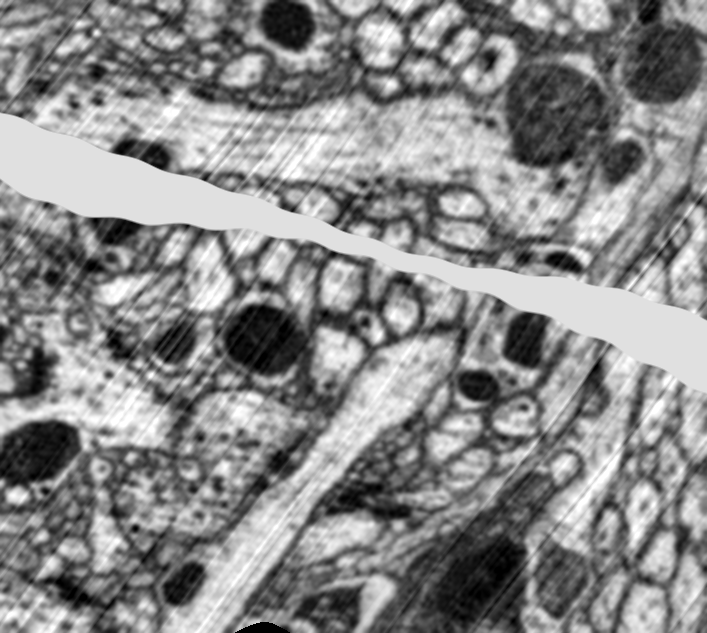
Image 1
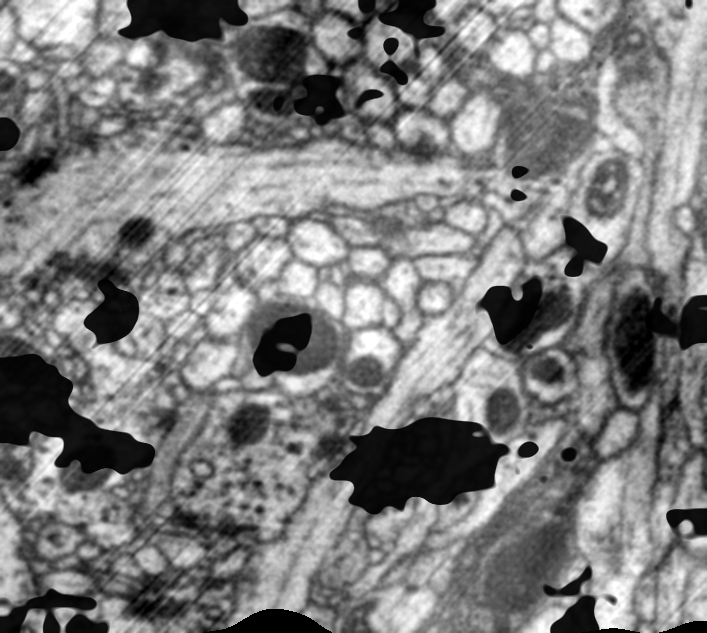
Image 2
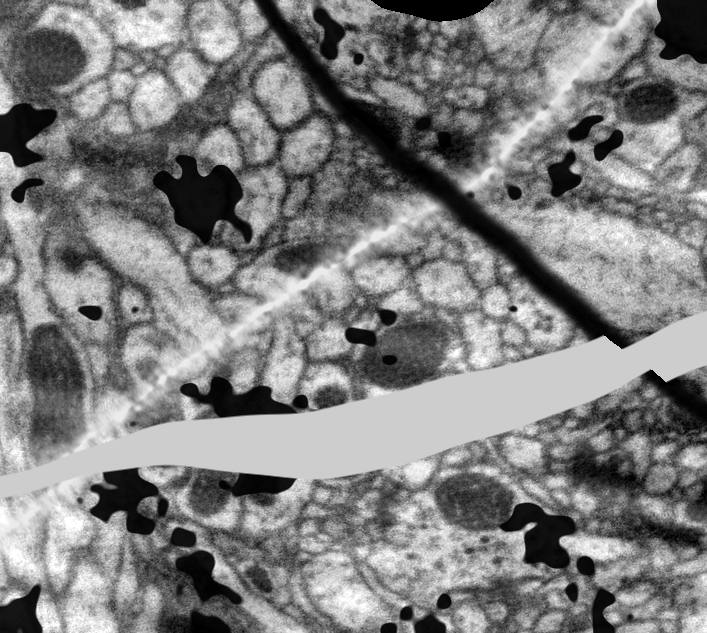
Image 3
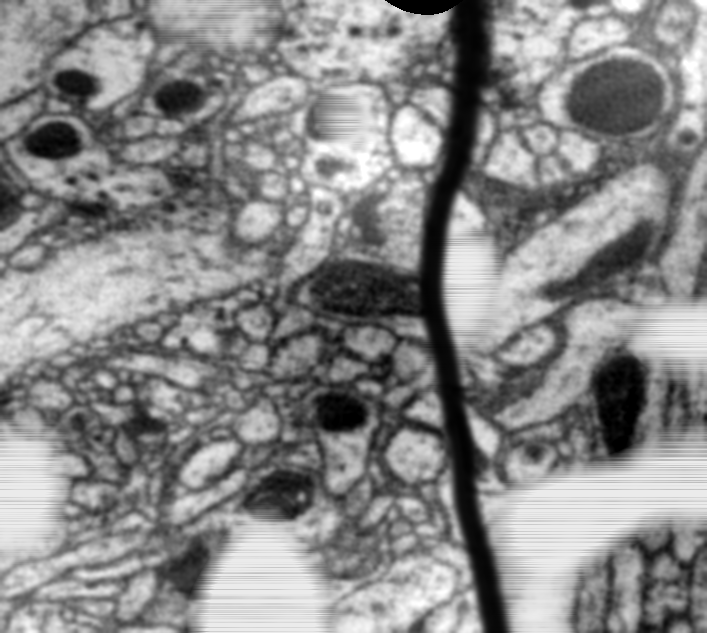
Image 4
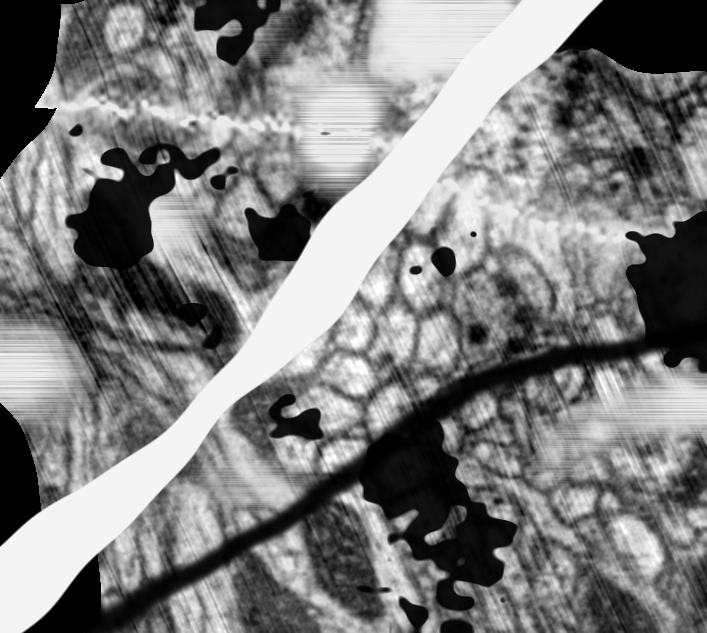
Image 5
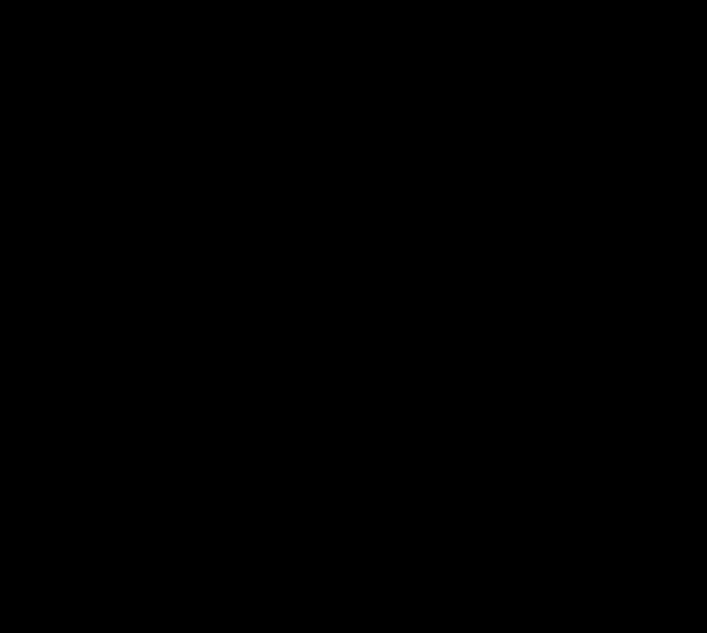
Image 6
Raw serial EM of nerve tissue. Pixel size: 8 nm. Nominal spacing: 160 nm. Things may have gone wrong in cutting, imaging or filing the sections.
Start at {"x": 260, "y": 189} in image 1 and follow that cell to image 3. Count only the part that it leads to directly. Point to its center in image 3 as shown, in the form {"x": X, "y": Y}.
{"x": 445, "y": 283}

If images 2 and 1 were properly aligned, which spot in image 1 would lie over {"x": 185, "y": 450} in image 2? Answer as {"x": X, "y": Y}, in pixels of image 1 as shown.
{"x": 138, "y": 447}

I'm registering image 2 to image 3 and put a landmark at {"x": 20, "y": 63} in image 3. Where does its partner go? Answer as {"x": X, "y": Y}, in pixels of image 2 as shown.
{"x": 641, "y": 20}

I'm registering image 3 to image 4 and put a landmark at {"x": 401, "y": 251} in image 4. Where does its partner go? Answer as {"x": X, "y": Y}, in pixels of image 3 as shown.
{"x": 345, "y": 217}

